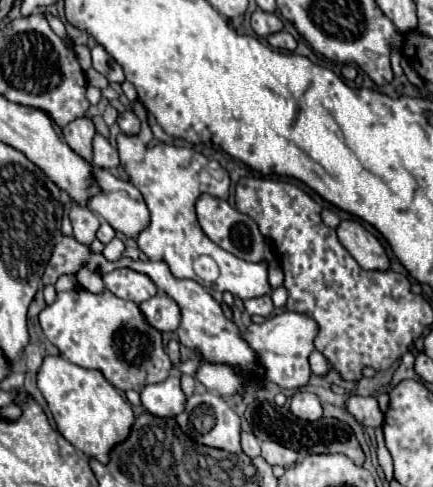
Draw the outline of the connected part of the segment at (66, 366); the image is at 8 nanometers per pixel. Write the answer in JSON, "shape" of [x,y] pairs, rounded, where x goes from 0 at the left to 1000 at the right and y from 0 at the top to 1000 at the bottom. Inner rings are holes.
{"shape":[[[109,731],[85,764],[85,797],[95,801],[122,850],[127,875],[201,940],[252,949],[252,924],[289,903],[312,862],[303,830],[215,756],[187,756],[145,731]]]}

